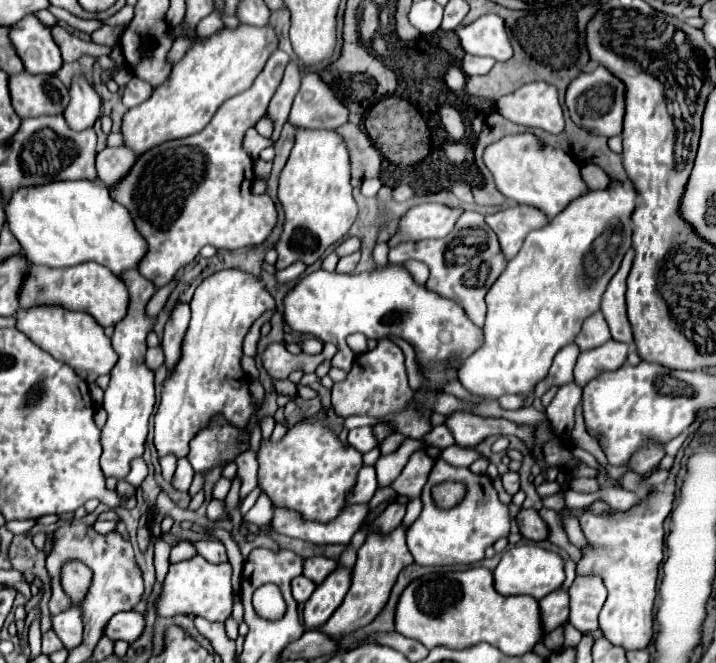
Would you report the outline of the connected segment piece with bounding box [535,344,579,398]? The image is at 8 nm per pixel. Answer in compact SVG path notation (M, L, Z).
M567 344L567 346L563 346L563 348L557 352L555 360L553 360L553 366L551 366L551 370L549 370L549 376L535 386L535 396L541 398L553 384L555 384L555 386L563 386L563 384L573 382L573 368L575 368L575 364L577 364L577 356L579 356L577 344Z

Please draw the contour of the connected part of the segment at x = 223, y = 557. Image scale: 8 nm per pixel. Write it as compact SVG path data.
M201 540L201 542L195 542L195 548L197 548L197 552L199 552L205 560L209 560L211 564L229 562L225 546L223 546L221 542L217 542L217 540Z

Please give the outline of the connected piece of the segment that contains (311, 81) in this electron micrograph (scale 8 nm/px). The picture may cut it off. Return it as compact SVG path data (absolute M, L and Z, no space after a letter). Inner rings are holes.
M303 74L301 88L289 114L289 124L309 130L335 130L343 126L347 118L347 108L337 100L337 96L333 96L333 90L317 74Z

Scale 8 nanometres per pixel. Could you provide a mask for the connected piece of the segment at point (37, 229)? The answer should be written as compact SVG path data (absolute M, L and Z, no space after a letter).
M63 180L41 186L21 186L7 200L5 214L11 234L21 244L21 254L33 264L63 268L93 260L107 266L113 274L121 274L123 270L137 268L137 260L145 254L145 240L141 240L141 234L133 226L133 220L129 220L129 212L125 212L121 204L111 200L105 184L101 184L99 180Z

